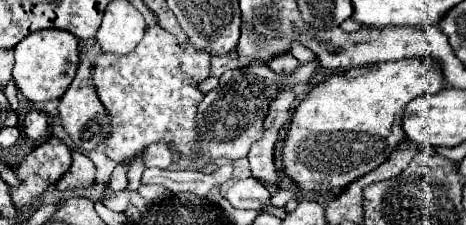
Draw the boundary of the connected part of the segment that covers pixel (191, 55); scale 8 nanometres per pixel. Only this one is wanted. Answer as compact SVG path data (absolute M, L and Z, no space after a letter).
M152 25L146 29L142 41L128 55L116 57L108 53L100 53L92 67L92 85L110 115L110 135L106 139L104 153L108 159L122 163L136 155L142 155L152 143L166 143L172 151L176 151L184 159L198 159L198 141L200 133L196 131L196 113L198 105L204 99L204 93L198 89L198 83L210 77L210 55L206 51L198 51L190 41L180 43L172 33L164 31L160 25Z

